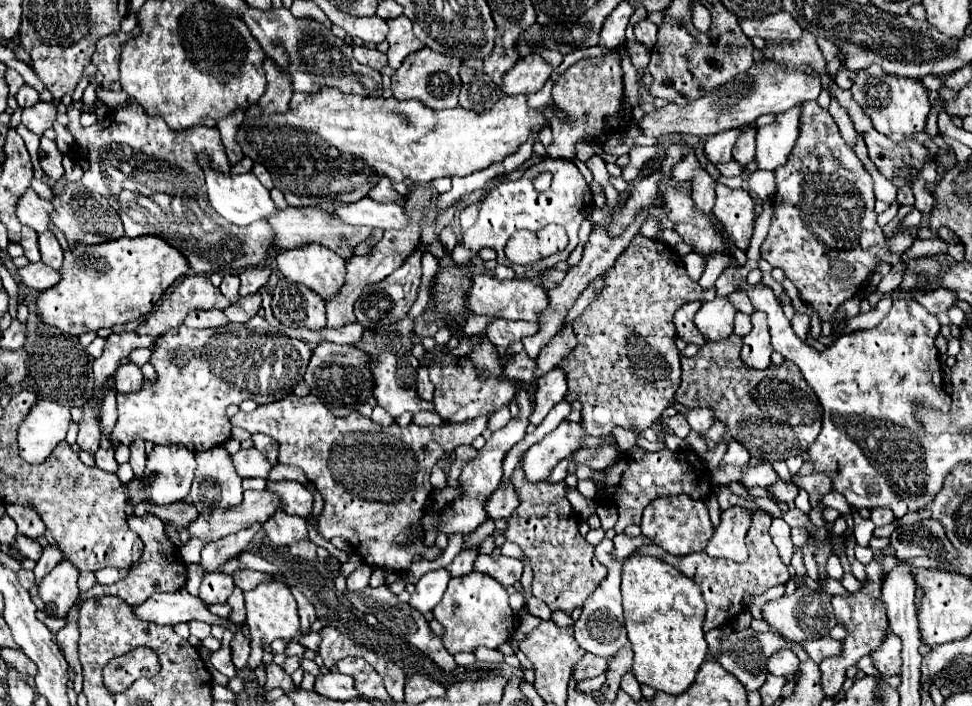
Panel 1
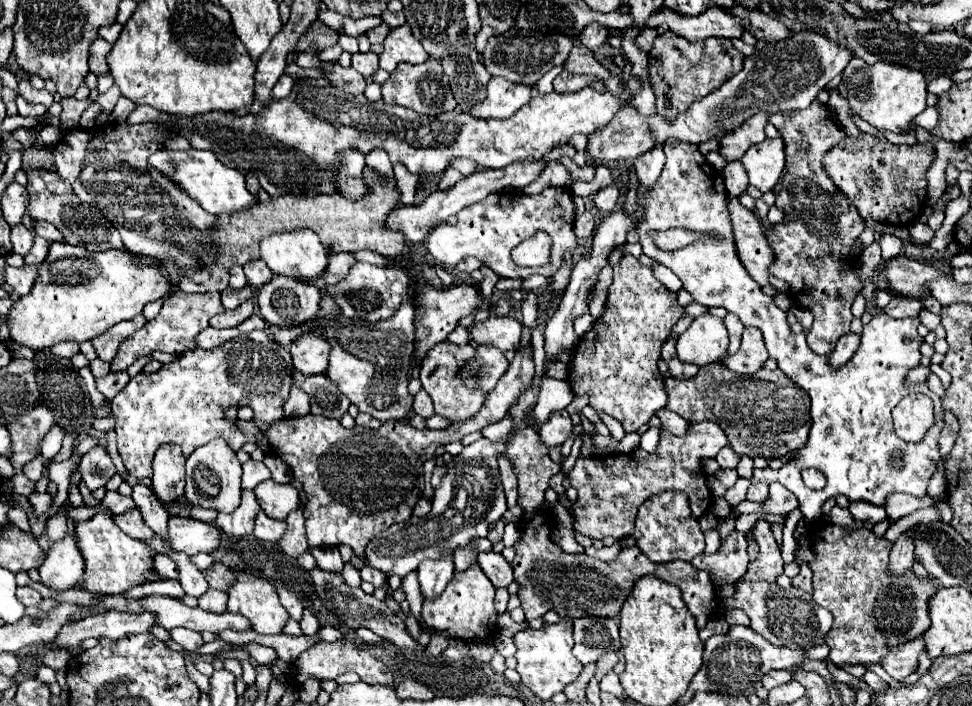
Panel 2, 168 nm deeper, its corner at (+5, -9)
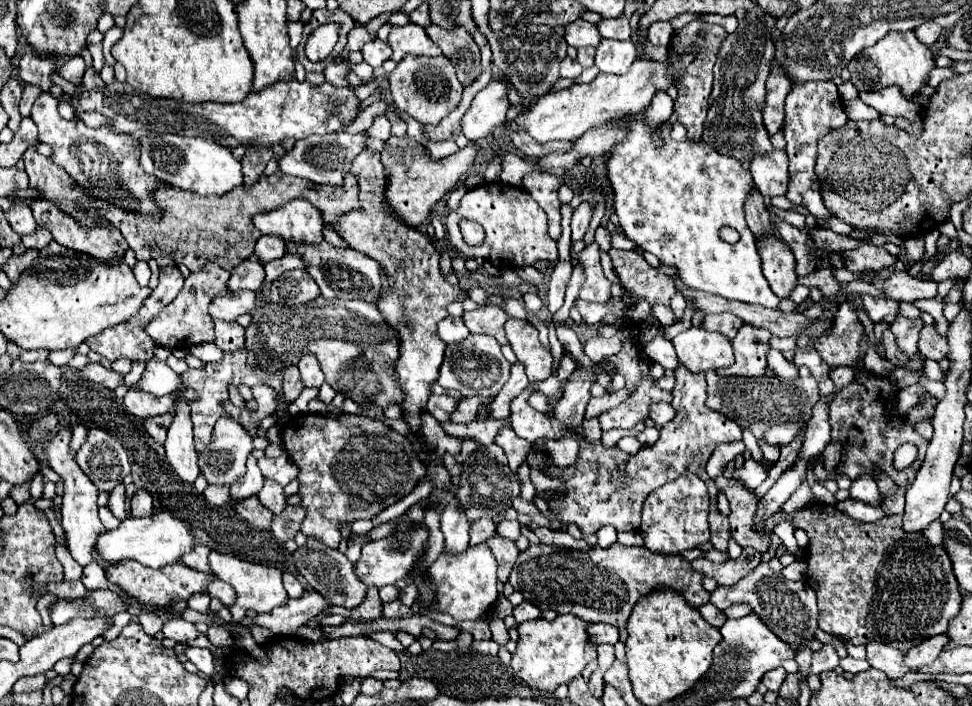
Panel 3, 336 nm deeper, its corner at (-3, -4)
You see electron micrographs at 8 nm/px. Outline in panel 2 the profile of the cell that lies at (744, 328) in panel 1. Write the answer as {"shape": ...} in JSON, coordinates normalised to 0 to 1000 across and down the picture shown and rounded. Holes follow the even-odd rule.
{"shape":[[[749,445],[749,448],[745,450],[745,462],[749,465],[749,473],[751,473],[749,501],[755,501],[755,499],[759,496],[759,490],[761,490],[761,476],[763,476],[765,462],[763,462],[763,456],[761,456],[757,448],[753,448],[753,445]]]}

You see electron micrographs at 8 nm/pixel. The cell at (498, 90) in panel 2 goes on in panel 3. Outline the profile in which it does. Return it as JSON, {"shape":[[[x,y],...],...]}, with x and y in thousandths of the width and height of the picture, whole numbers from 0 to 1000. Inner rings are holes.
{"shape":[[[504,115],[496,129],[490,132],[484,154],[477,160],[475,188],[481,197],[492,200],[502,191],[508,180],[519,177],[523,146],[525,143],[521,137],[521,118]]]}

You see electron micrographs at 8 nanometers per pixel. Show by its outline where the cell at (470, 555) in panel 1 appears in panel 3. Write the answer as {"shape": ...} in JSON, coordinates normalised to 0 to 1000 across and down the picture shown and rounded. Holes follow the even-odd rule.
{"shape":[[[504,732],[490,735],[486,741],[486,749],[484,749],[484,772],[496,769],[496,766],[504,763],[506,758],[510,758],[510,741],[508,741],[508,735],[504,735]]]}

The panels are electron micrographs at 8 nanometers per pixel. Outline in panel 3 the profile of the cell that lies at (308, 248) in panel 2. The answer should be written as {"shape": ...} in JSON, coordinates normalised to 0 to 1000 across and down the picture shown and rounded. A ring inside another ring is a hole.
{"shape":[[[313,279],[300,282],[280,299],[265,302],[259,307],[259,316],[270,330],[282,330],[290,339],[311,341],[311,344],[329,344],[333,313],[329,299]]]}

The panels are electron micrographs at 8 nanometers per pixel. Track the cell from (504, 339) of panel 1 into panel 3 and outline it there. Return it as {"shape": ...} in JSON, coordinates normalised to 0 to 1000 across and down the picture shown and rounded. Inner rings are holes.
{"shape":[[[498,432],[486,443],[477,443],[475,452],[477,452],[477,460],[484,466],[484,472],[498,472],[498,475],[510,477],[514,489],[523,489],[523,480],[519,472],[519,458],[523,446],[514,435]]]}

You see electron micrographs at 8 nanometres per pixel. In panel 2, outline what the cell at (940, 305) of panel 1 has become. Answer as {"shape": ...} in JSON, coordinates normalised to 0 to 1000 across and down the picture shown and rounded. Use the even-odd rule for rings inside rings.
{"shape":[[[920,419],[916,425],[916,431],[909,436],[909,442],[918,450],[934,450],[934,448],[947,448],[947,442],[951,439],[951,431],[947,425],[940,422],[928,422],[928,419]]]}

